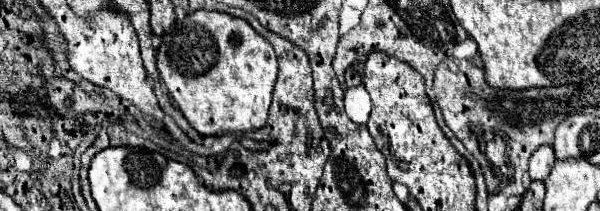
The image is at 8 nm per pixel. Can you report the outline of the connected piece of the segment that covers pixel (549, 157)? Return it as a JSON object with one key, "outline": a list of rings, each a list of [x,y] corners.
{"outline":[[[541,146],[535,150],[535,154],[529,158],[529,176],[531,180],[545,180],[551,172],[551,166],[555,164],[555,154],[551,146]]]}

